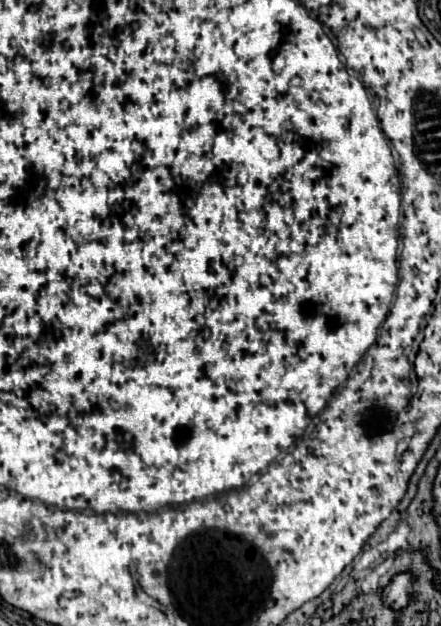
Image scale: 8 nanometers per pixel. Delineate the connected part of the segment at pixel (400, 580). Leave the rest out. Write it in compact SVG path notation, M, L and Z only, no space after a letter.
M403 572L403 574L397 574L391 584L385 588L385 602L399 610L399 608L405 608L409 602L411 602L411 592L409 592L409 586L411 586L411 580L413 576L409 572Z

